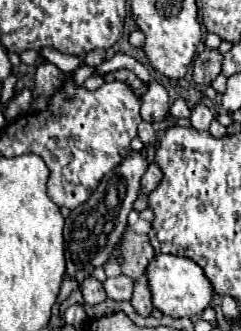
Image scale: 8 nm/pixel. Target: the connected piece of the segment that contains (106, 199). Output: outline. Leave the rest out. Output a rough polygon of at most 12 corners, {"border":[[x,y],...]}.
{"border":[[149,162],[103,176],[63,228],[67,276],[83,282],[127,230]]}

